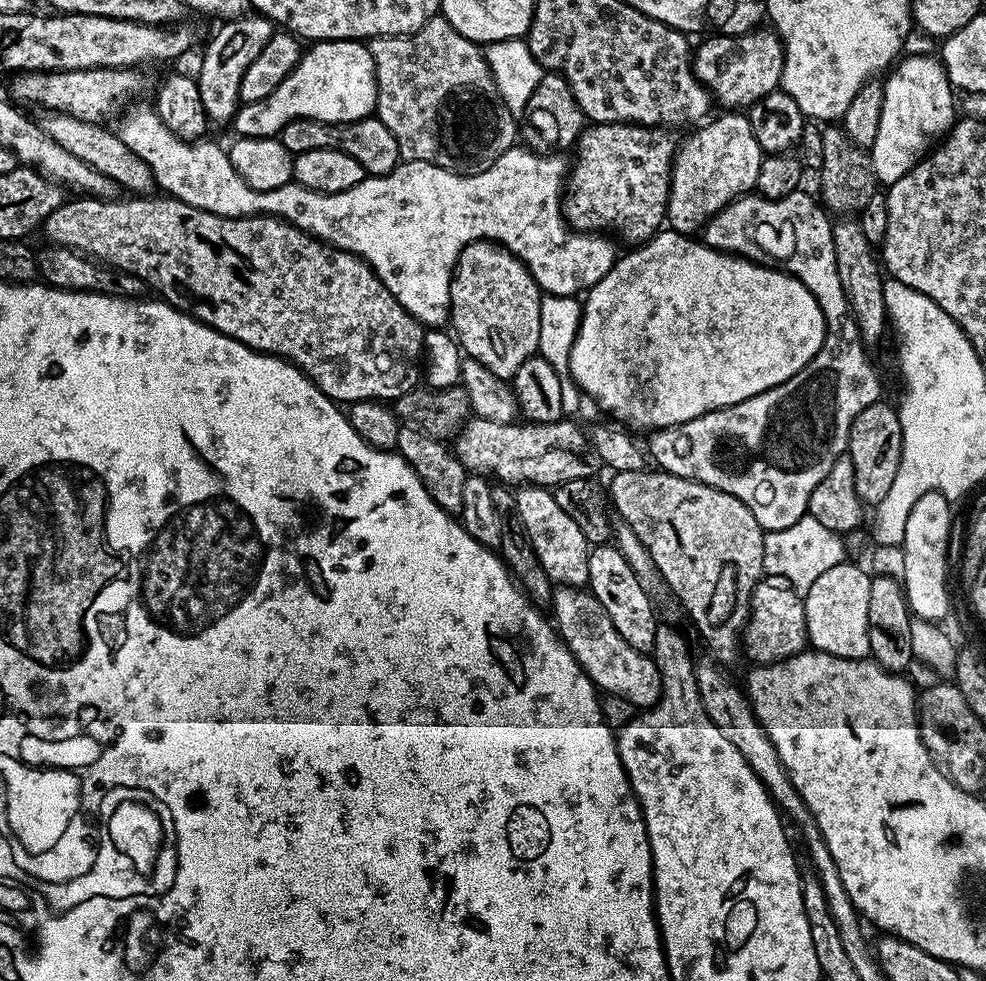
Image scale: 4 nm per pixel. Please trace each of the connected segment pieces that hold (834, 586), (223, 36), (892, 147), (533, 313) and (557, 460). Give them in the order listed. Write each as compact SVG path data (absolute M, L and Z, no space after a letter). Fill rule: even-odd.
M850 560L830 567L803 595L809 645L819 652L847 660L867 659L869 650L869 606L872 576Z
M259 14L237 16L234 20L223 21L219 26L221 28L213 34L212 41L204 48L204 57L200 60L200 76L198 75L202 106L206 106L206 114L213 125L224 124L227 120L229 123L235 117L236 109L241 105L239 87L242 84L243 75L246 74L250 64L254 62L254 58L261 54L262 48L270 42L274 33L272 21Z
M932 55L933 57L906 56L887 73L888 80L883 81L882 119L878 122L878 138L874 138L874 146L870 149L872 169L877 181L884 186L898 182L898 178L902 178L919 160L923 160L933 145L943 140L952 131L952 125L958 119L956 100L952 97L954 89L948 81L943 63L935 55Z
M475 240L460 251L450 282L450 328L465 357L472 357L500 380L511 381L527 359L537 355L540 343L540 301L542 293L530 270L513 252L494 240Z
M472 418L456 432L454 451L469 473L491 478L505 486L540 485L552 490L571 479L595 477L595 472L601 471L602 463L589 433L583 432L576 423L572 418L549 424L503 424Z

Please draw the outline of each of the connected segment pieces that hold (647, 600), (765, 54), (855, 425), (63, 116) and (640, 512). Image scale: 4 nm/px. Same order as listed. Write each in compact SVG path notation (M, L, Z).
M607 542L595 545L589 554L589 578L587 587L596 601L610 614L610 622L614 622L614 630L634 646L634 650L651 653L656 647L656 629L658 619L652 609L653 597L638 582L638 574L630 570L630 562L616 547L615 543Z
M757 27L743 36L709 35L692 54L692 69L708 95L724 110L747 110L766 94L781 87L784 44L779 33L771 27Z
M877 402L866 406L866 410L862 410L862 414L858 414L858 418L854 418L850 426L847 455L854 464L855 490L868 506L874 506L886 498L901 462L900 414L893 405L891 408L884 403Z
M45 111L43 115L38 120L43 132L50 134L50 138L54 138L54 142L58 142L62 150L70 150L74 158L82 158L86 166L98 170L98 174L106 174L106 178L113 180L123 191L125 188L128 191L125 193L148 194L157 187L150 166L146 166L146 162L142 162L142 158L138 158L138 154L134 154L134 150L130 150L126 142L122 142L119 131L112 129L111 132L103 123L82 121L70 113Z
M626 470L611 477L611 507L620 511L625 525L638 534L638 540L654 558L661 581L680 599L694 627L708 643L711 659L729 666L742 656L742 633L748 623L752 591L761 583L764 571L764 529L738 498L708 484L687 480L663 470Z

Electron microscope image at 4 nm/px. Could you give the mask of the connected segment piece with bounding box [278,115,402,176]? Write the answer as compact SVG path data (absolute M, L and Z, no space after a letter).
M375 115L349 124L331 124L310 118L298 118L286 122L278 138L282 146L286 146L286 150L293 156L306 154L306 150L342 150L342 154L350 154L350 158L357 160L369 176L385 176L402 163L398 141L394 139L394 134L390 134L390 130L386 130L384 123L376 119Z

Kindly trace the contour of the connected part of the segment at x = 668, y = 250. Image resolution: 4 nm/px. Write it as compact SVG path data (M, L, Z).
M661 230L649 240L645 240L643 244L628 251L632 252L626 253L625 256L623 253L612 265L606 278L602 278L594 287L588 289L583 297L578 334L570 350L570 370L581 393L587 399L589 396L590 399L596 400L597 406L602 411L609 412L616 419L613 421L632 430L637 430L636 428L648 428L647 430L677 428L679 424L690 422L702 414L719 408L729 408L746 398L754 398L794 378L798 370L802 370L812 361L814 354L822 351L826 331L822 310L814 294L810 294L810 290L806 290L806 286L802 286L802 282L788 272L781 272L775 266L755 264L753 260L733 256L731 252L720 252L699 239L671 230Z

